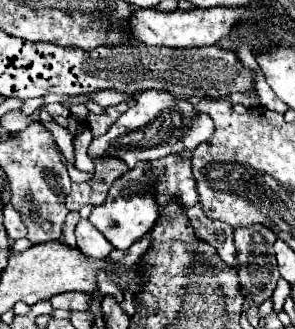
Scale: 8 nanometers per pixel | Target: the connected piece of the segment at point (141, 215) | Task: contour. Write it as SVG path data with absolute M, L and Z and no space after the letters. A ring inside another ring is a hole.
M142 160L134 166L134 170L124 172L110 188L106 202L98 208L92 208L88 218L114 248L128 250L136 240L140 240L158 220L158 202L154 200L154 176L150 160Z

